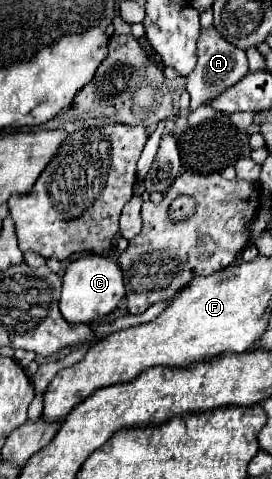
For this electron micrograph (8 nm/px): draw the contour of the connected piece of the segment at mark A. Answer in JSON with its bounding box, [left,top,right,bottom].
[187,26,249,110]

